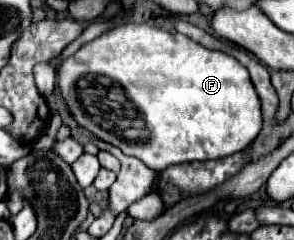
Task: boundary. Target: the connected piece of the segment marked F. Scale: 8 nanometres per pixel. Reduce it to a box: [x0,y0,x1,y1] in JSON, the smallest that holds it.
[60,24,262,172]

